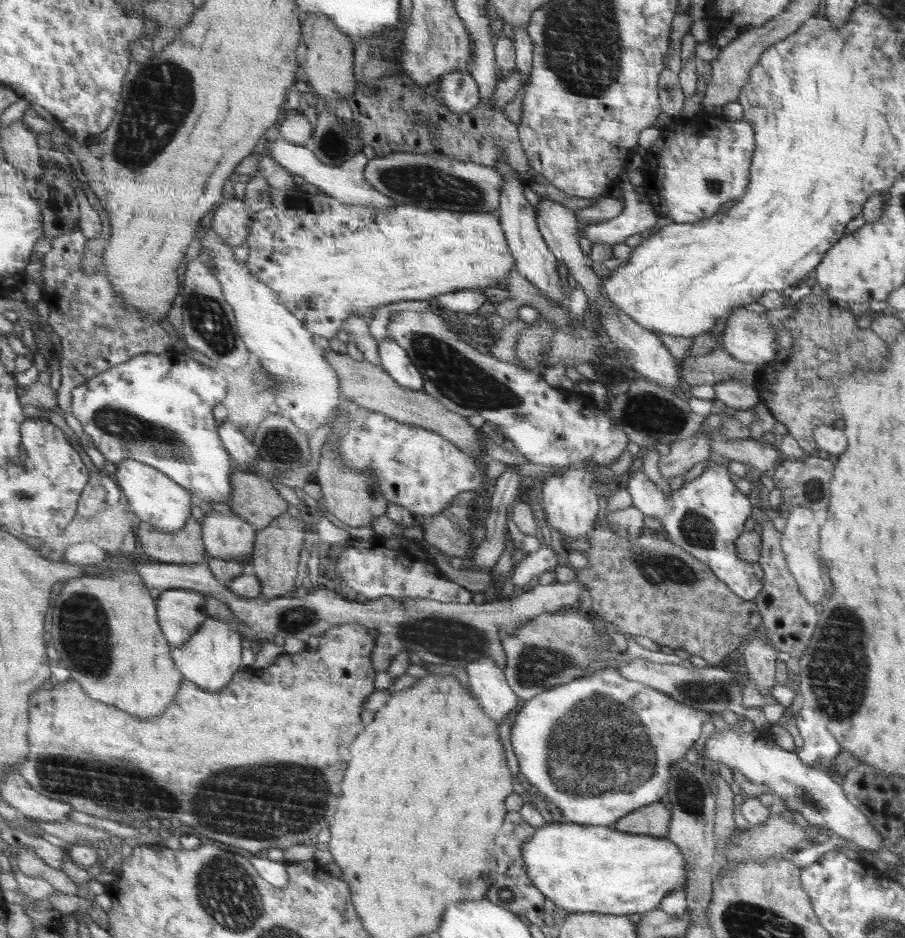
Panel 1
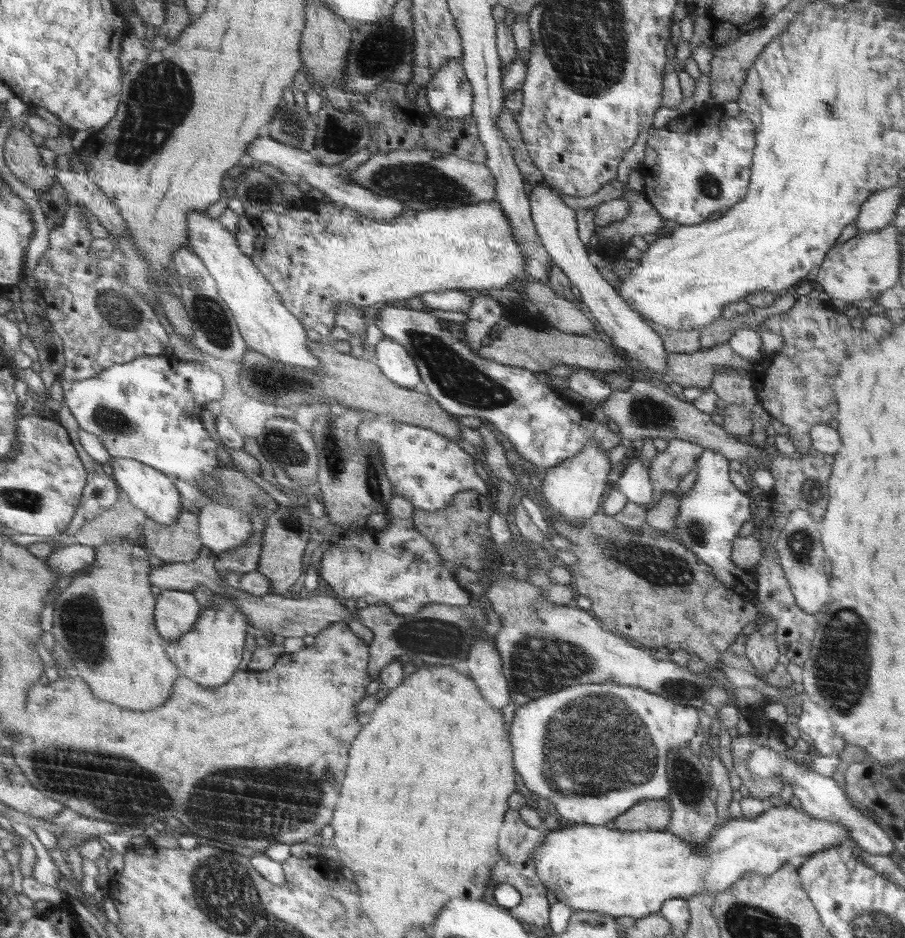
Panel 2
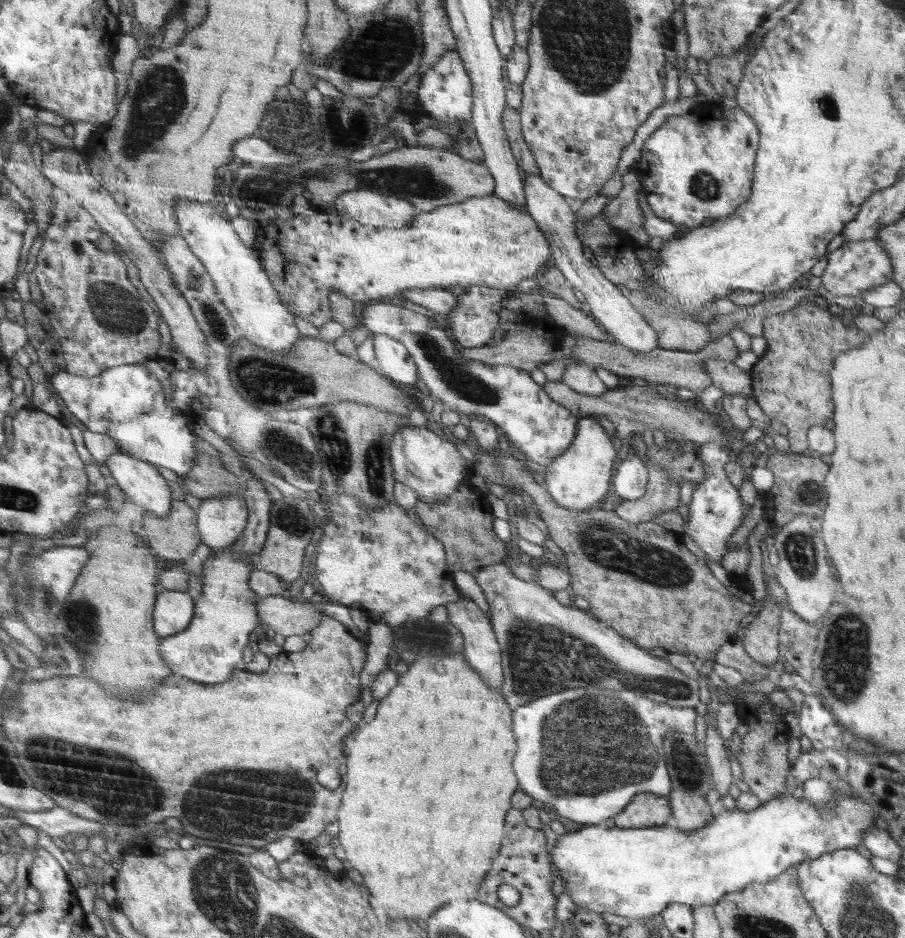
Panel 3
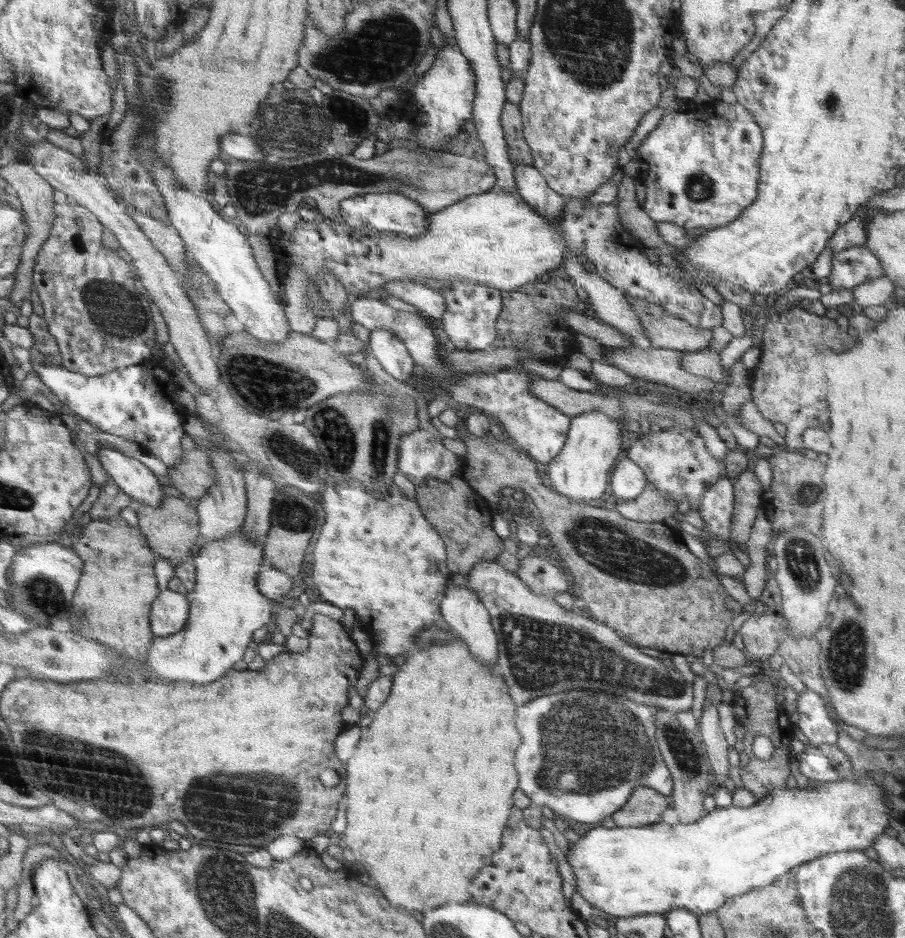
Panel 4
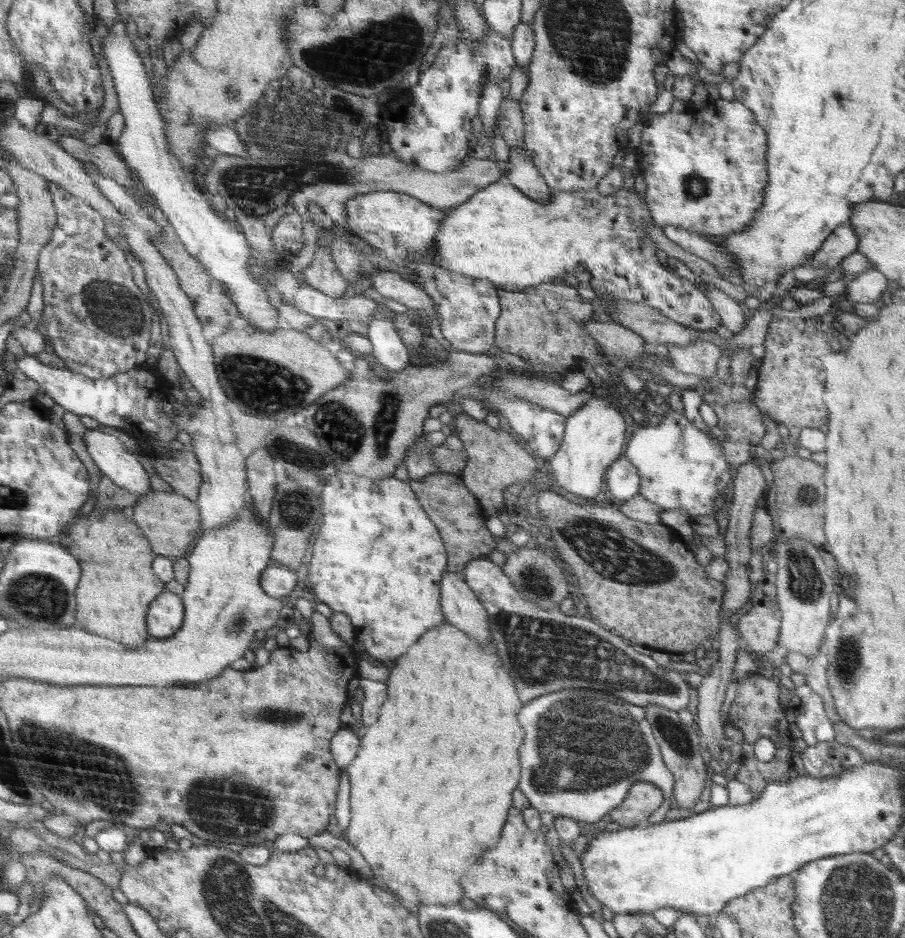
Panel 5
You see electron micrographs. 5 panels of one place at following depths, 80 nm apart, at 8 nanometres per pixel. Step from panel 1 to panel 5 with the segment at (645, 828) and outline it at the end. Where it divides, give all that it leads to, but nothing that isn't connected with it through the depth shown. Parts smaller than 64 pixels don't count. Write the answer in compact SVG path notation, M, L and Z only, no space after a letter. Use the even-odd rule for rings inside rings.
M638 781L634 784L634 790L629 792L630 798L626 798L626 802L612 810L608 817L626 828L643 825L638 822L646 820L652 812L656 812L665 800L664 791L651 782Z

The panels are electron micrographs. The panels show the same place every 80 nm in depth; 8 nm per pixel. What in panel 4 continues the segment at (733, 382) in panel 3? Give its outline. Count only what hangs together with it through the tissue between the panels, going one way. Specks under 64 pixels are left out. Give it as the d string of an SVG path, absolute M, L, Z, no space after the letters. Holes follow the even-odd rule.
M700 349L695 351L685 351L681 356L681 367L692 374L700 377L710 378L714 382L725 381L728 386L731 381L731 373L724 375L719 354L712 349Z

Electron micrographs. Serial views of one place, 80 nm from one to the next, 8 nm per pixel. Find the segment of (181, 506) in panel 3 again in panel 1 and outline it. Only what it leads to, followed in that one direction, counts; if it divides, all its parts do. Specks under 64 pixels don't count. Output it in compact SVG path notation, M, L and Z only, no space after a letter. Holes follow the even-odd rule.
M193 517L189 518L184 529L176 530L176 532L162 532L150 526L148 522L140 522L135 533L137 545L147 558L152 557L160 563L176 564L194 564L204 560L204 544L202 544L204 534L200 534L200 524Z

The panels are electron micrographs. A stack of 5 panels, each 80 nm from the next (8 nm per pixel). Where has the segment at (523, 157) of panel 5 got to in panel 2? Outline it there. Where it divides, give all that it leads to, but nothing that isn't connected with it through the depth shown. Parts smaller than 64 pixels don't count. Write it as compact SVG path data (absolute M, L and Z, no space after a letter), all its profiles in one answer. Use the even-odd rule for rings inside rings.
M544 186L530 188L530 206L533 209L533 219L541 235L542 246L549 251L552 263L561 267L570 282L580 292L580 296L590 309L592 316L602 327L603 335L607 335L618 349L623 349L627 356L649 371L662 373L667 371L667 354L663 340L658 338L643 318L630 308L630 305L617 293L617 290L608 283L598 268L588 258L588 248L580 240L577 229L576 211L570 208L552 189Z

